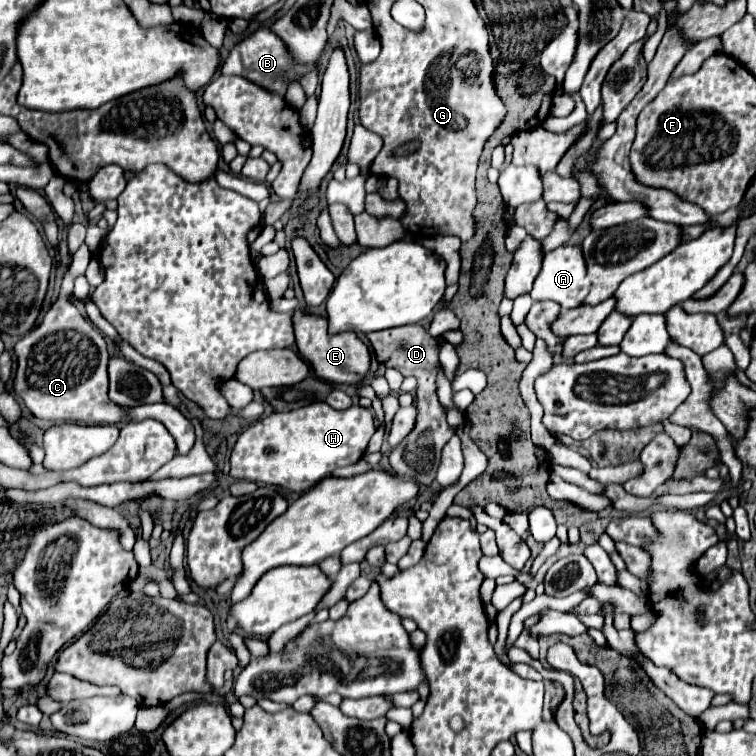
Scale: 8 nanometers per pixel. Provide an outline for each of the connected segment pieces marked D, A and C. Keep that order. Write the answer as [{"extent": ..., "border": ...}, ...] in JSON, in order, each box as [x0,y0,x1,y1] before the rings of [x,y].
[{"extent":[367,325,453,485],"border":[[[407,325],[407,327],[391,327],[387,331],[373,331],[371,335],[367,335],[367,339],[379,363],[399,369],[403,377],[417,379],[417,393],[415,393],[415,407],[419,411],[417,423],[411,435],[407,435],[407,439],[403,439],[403,443],[399,443],[399,447],[395,447],[389,453],[389,463],[399,475],[405,475],[407,479],[417,481],[419,485],[431,485],[435,481],[435,473],[439,467],[441,449],[453,435],[447,425],[445,409],[437,399],[437,375],[441,369],[439,365],[441,339],[431,337],[423,325]]]},{"extent":[531,245,591,309],"border":[[[561,245],[561,247],[557,247],[557,249],[543,255],[543,267],[541,267],[541,273],[535,279],[531,299],[533,301],[555,301],[563,309],[581,307],[583,299],[585,299],[585,295],[591,287],[585,277],[587,277],[587,265],[585,265],[581,247]]]},{"extent":[15,243,129,423],"border":[[[85,243],[73,257],[71,273],[63,279],[57,301],[51,309],[37,321],[37,325],[15,345],[15,355],[19,361],[15,373],[15,393],[25,401],[27,409],[47,421],[71,421],[71,423],[125,423],[129,421],[123,407],[115,405],[107,397],[107,341],[103,333],[87,321],[87,317],[71,303],[73,281],[85,273],[91,253]]]}]

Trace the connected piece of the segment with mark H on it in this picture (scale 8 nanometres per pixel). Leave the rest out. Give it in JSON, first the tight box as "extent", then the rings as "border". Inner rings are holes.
{"extent":[229,401,373,493],"border":[[[317,401],[295,411],[271,413],[239,435],[231,453],[229,475],[233,479],[261,481],[285,487],[293,493],[305,493],[337,467],[357,463],[363,457],[373,433],[373,413],[361,405],[337,411],[323,401]]]}

